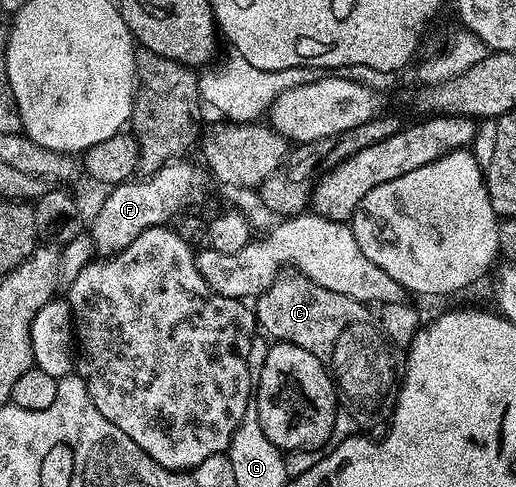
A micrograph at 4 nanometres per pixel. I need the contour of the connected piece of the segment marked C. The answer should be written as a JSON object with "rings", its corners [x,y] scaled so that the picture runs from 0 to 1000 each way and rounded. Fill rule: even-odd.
{"rings":[[[572,569],[537,571],[519,598],[494,614],[492,643],[502,676],[521,696],[578,706],[578,715],[593,715],[593,723],[605,727],[620,719],[620,710],[643,710],[636,686],[620,686],[620,645],[667,645],[667,620],[643,612],[643,602],[628,604],[632,591],[609,583],[599,571]]]}

